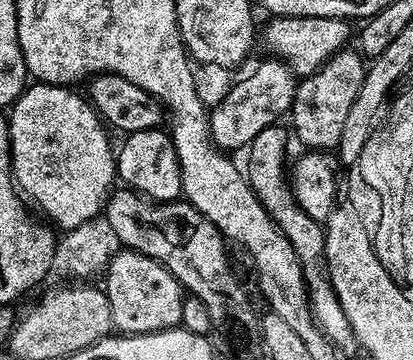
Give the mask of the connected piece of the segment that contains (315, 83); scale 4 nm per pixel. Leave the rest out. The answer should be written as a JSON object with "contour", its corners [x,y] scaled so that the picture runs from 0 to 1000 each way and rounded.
{"contour":[[[835,133],[789,167],[789,178],[780,178],[780,189],[770,189],[748,217],[724,219],[702,331],[717,347],[712,383],[729,394],[729,408],[804,422],[823,406],[828,344],[838,344],[847,289],[857,289],[867,244],[877,244],[884,192],[886,164],[869,136]]]}

